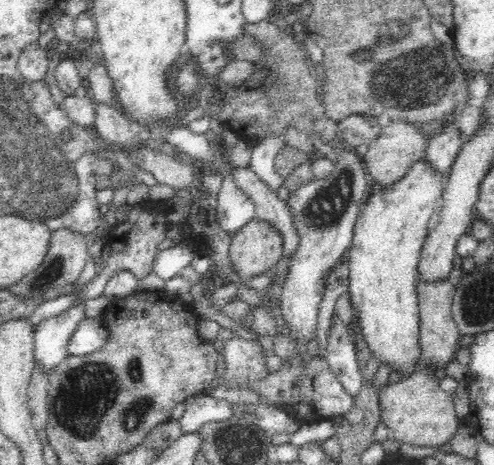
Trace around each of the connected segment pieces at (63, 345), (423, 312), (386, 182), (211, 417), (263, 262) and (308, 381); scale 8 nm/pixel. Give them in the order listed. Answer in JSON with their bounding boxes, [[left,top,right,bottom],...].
[[33,301,84,376],[416,279,461,368],[364,120,429,187],[176,393,240,434],[231,218,283,282],[249,350,356,423]]

